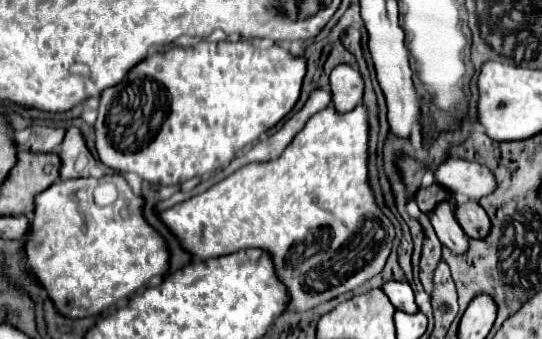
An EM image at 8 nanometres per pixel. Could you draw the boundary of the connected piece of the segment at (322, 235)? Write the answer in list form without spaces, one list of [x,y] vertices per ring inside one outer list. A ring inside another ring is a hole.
[[[364,103],[348,113],[338,113],[330,105],[306,123],[278,159],[240,167],[202,195],[162,211],[160,219],[174,231],[182,245],[200,259],[220,257],[248,247],[270,251],[276,261],[276,273],[288,287],[290,305],[298,311],[312,309],[370,281],[384,269],[392,251],[396,229],[378,207],[370,185],[368,137],[370,123]]]

